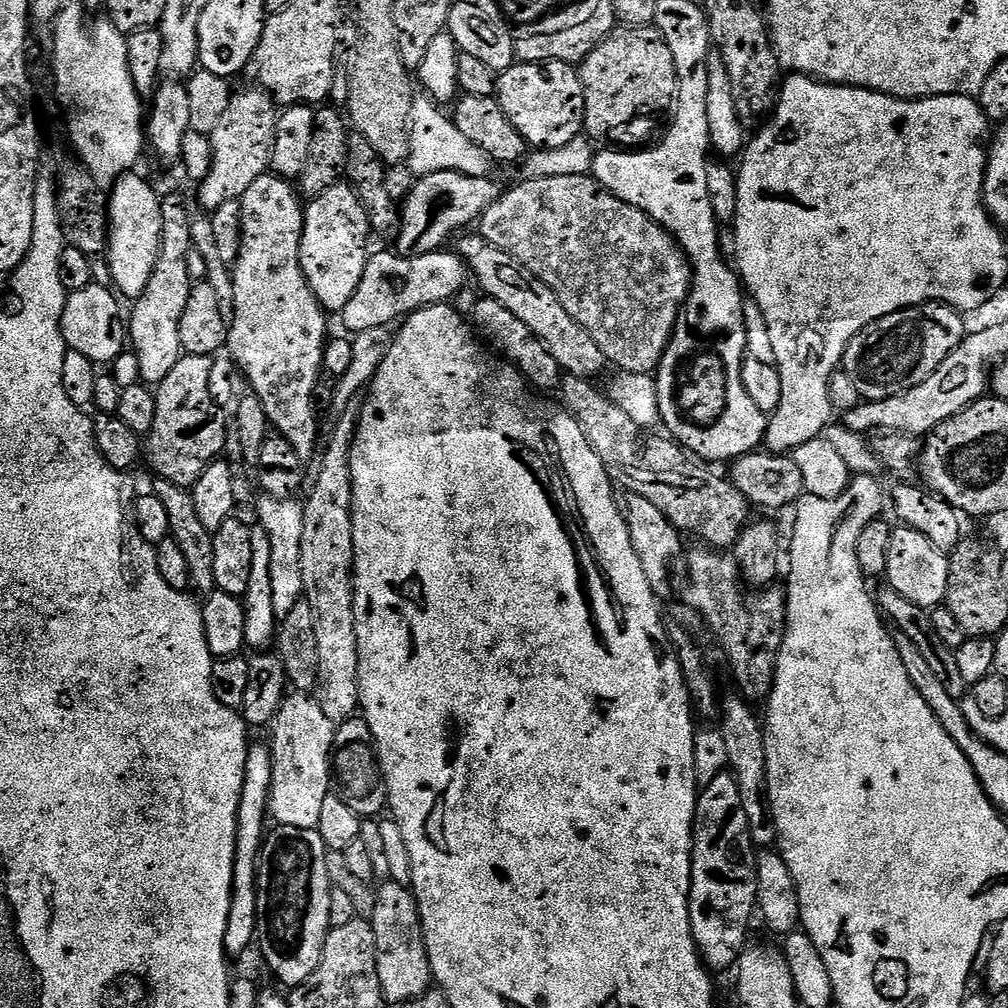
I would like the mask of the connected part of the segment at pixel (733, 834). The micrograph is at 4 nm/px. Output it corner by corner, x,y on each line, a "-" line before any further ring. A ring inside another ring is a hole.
725,770
720,772
709,784
703,785
699,789
696,798
695,822
692,827
692,860
691,860
691,890
688,899
688,909
690,910
691,933
694,934
696,948
700,952
701,960
711,970
726,970
739,961
739,957
745,951
748,936
748,926
750,920
756,912
756,894
757,894
757,868
756,858
757,851
752,841
752,835
749,832
749,820
746,818
746,812
742,810
742,794
738,794
738,782
731,771

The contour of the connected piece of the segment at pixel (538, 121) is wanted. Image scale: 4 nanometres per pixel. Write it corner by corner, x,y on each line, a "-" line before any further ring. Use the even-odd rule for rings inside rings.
545,60
543,64
513,63
505,72
499,73
496,81
495,97
500,101
502,110
510,122
514,122
514,130
522,134
522,138
533,149
566,146
574,137
584,132
584,87
580,81
580,73
566,62

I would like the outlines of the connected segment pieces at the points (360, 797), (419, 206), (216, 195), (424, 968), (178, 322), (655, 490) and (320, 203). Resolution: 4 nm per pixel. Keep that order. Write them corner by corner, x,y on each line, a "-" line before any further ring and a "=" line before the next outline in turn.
363,718
347,720
336,729
336,737
332,743
332,779
335,791
344,799
346,806
354,810
362,818
376,818
380,811
388,808
388,782
384,779
384,771
380,768
380,758
376,750
376,739
370,726
=
435,172
429,176
419,177
413,183
410,194
402,202
398,212
395,251
401,256
421,256
441,251
447,245
444,243
448,239
451,241
453,237
467,229
464,228
467,224
475,225
500,195
502,188
488,176
=
263,90
255,91
233,91
222,119
212,132
212,165
208,177
198,184
200,204
207,210
215,210
222,202
239,200
260,176
269,171
278,116
275,111
272,113
272,97
=
395,882
387,883
375,889
376,905
370,923
374,930
378,982
382,982
382,994
388,999
389,1005
403,1006
406,1001
429,991
434,981
424,941
424,927
411,887
=
172,192
165,195
160,202
162,210
162,242
158,262
154,266
154,274
150,274
150,283
146,290
131,305
132,317
129,315
126,320
126,336
130,341
130,348
136,351
136,368
140,371
139,379
149,386
158,386
178,366
181,355
184,352
182,346
182,314
186,311
186,302
190,299
190,290
194,283
192,272
188,269
188,251
192,248
192,220
188,217
188,204
=
565,375
562,380
562,393
564,392
562,404
582,426
582,434
586,434
586,442
590,442
594,454
598,454
613,485
620,487
621,484
626,490
625,493
650,498
650,502
654,502
654,506
658,506
658,510
662,510
666,514
666,518
670,518
672,525
679,528
681,533
693,532
694,535
701,536
704,539
701,541
710,548
731,549
735,545
736,539
739,538
744,525
749,523
749,500
738,491
731,479
723,476
723,480
722,477
715,476
708,469
711,467
697,462
675,440
664,434
655,436
657,434
655,431
640,428
638,422
634,422
634,418
628,417
623,410
618,410
611,395
604,393
603,396
594,385
592,380
=
335,184
330,186
330,190
307,201
300,243
300,265
310,290
324,307
325,313
343,313
346,302
354,298
354,290
358,290
358,282
362,282
370,255
368,232
368,215
351,184

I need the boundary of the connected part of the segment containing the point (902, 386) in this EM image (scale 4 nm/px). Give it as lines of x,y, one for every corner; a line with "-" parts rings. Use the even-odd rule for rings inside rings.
913,304
865,326
846,346
842,371
850,374
854,387
865,401
894,398
930,374
953,352
966,335
964,320
949,304

